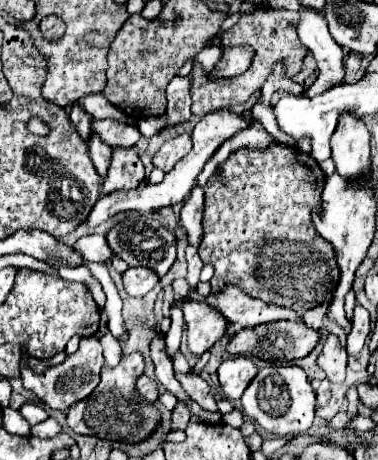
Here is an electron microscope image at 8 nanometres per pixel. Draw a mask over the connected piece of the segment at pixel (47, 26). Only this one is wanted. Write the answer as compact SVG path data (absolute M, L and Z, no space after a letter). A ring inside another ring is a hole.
M46 16L46 18L40 22L40 32L42 32L48 40L62 38L62 34L64 34L64 22L62 22L58 16Z

